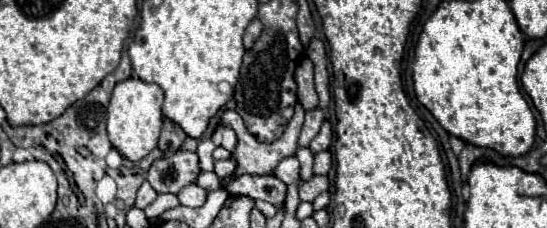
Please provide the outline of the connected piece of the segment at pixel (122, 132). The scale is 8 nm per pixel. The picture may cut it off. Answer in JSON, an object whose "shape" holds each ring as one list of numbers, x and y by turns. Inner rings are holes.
{"shape":[[128,78,128,80,116,84,110,106,108,106,108,126,106,128,108,128,110,144,124,158,138,162,156,148,162,120,164,120,162,102,164,102,164,92,156,84,146,84,140,78]]}

